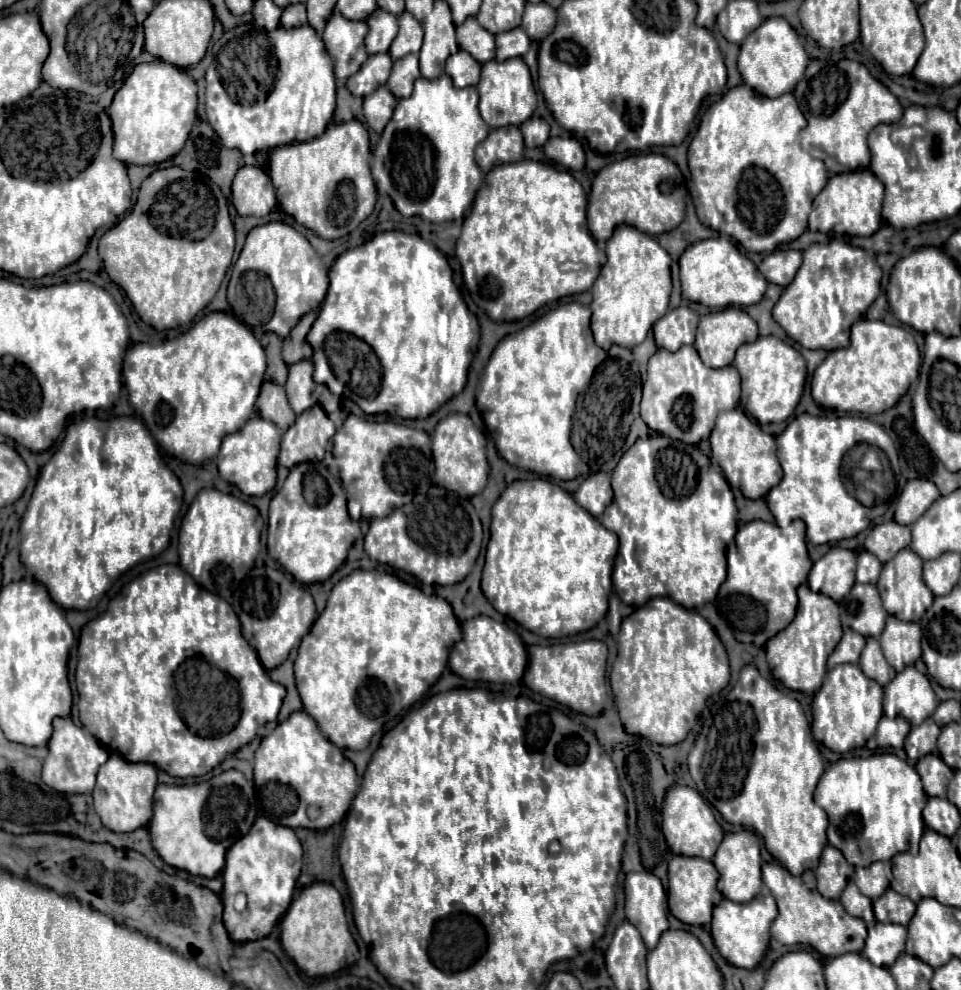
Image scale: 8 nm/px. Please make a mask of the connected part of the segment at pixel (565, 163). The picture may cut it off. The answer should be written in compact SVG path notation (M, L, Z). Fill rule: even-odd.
M549 138L543 146L545 156L567 170L583 170L585 168L585 152L577 138Z

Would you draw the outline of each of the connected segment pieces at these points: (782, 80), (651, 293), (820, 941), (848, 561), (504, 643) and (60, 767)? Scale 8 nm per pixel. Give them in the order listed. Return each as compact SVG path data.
M767 18L763 24L745 38L739 52L739 72L743 76L743 82L757 90L759 94L765 94L769 98L777 98L781 94L793 92L797 82L801 80L801 74L805 72L805 66L809 64L809 56L799 42L797 32L789 26L785 18Z
M617 226L613 236L607 240L605 254L607 254L607 264L601 268L601 274L591 288L591 294L593 294L593 302L589 306L593 312L591 330L593 330L597 346L605 350L609 350L609 346L613 344L633 348L645 340L651 326L667 312L669 294L671 294L671 270L669 270L671 258L659 246L657 238L645 232L639 232L635 226Z
M763 862L764 891L775 896L779 916L771 924L771 936L781 944L809 944L823 956L841 956L847 952L861 952L867 928L861 918L849 916L839 900L823 898L815 888L815 876L807 870L801 876L793 876L779 862Z
M831 548L819 558L809 572L809 588L839 602L849 594L855 582L855 552L847 548Z
M475 616L461 624L463 638L453 646L449 656L449 668L465 680L485 680L485 682L519 682L527 666L527 650L517 632L507 624L497 622L489 616Z
M55 718L53 720L53 736L49 740L49 754L43 762L43 782L57 792L65 794L89 794L95 786L97 770L107 762L109 750L93 738L93 734L85 728L73 724L71 718Z

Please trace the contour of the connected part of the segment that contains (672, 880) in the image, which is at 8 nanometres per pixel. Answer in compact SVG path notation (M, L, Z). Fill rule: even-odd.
M673 856L669 862L669 910L671 914L685 924L697 924L697 926L709 924L713 908L723 900L723 896L715 888L717 878L719 878L719 872L713 866L713 862L703 860L703 858Z

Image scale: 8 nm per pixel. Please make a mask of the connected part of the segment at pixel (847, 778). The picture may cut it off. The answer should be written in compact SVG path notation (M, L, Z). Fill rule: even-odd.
M895 754L833 762L817 784L815 802L829 814L829 844L837 846L851 866L889 862L899 852L915 856L919 850L919 840L925 832L921 810L925 808L927 794L917 770Z

